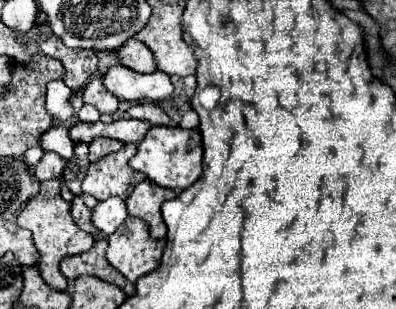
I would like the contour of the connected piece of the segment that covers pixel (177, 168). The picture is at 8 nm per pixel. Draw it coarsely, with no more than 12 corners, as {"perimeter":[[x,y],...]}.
{"perimeter":[[147,130],[129,166],[183,192],[201,176],[197,130]]}

